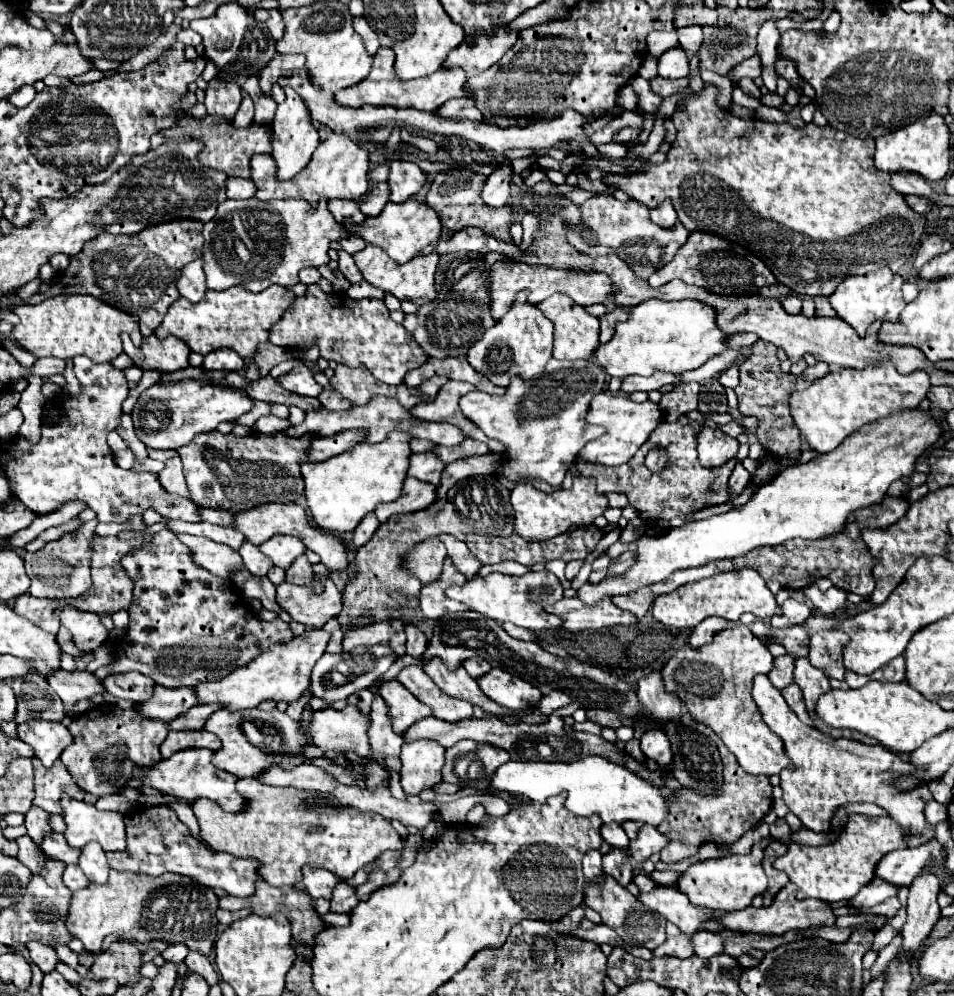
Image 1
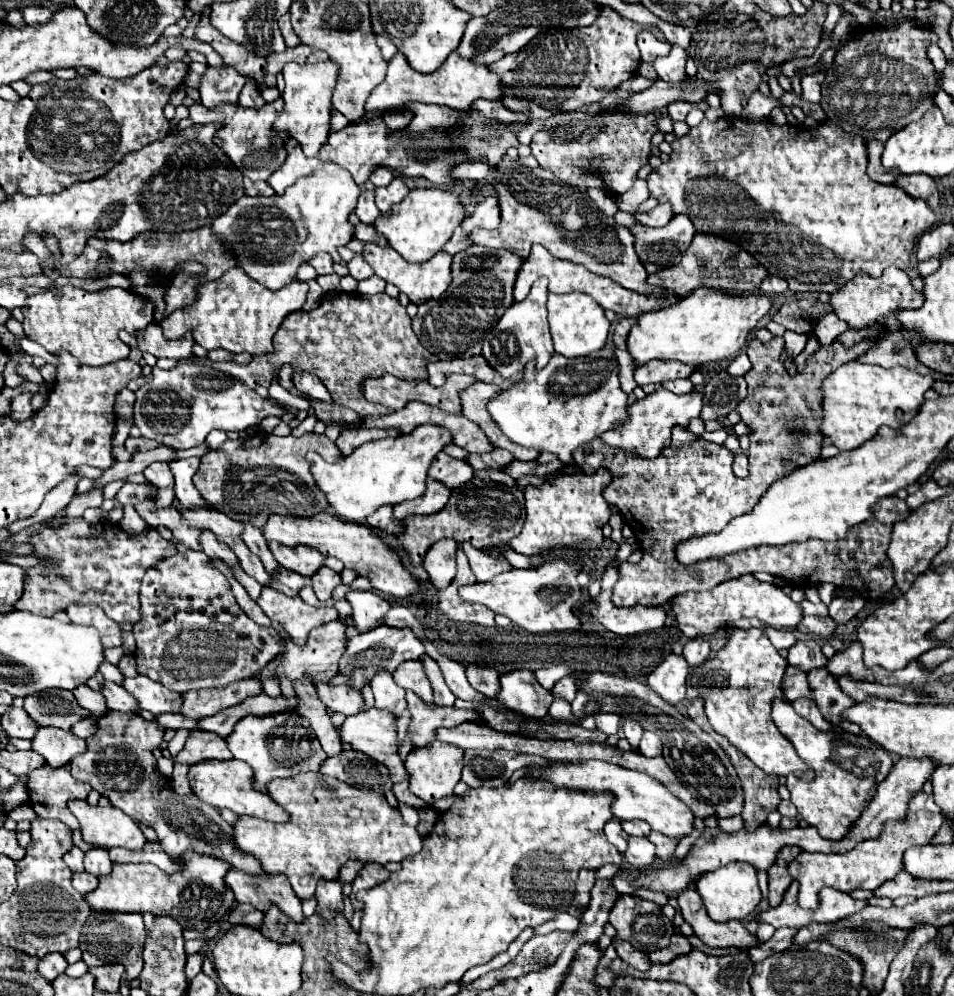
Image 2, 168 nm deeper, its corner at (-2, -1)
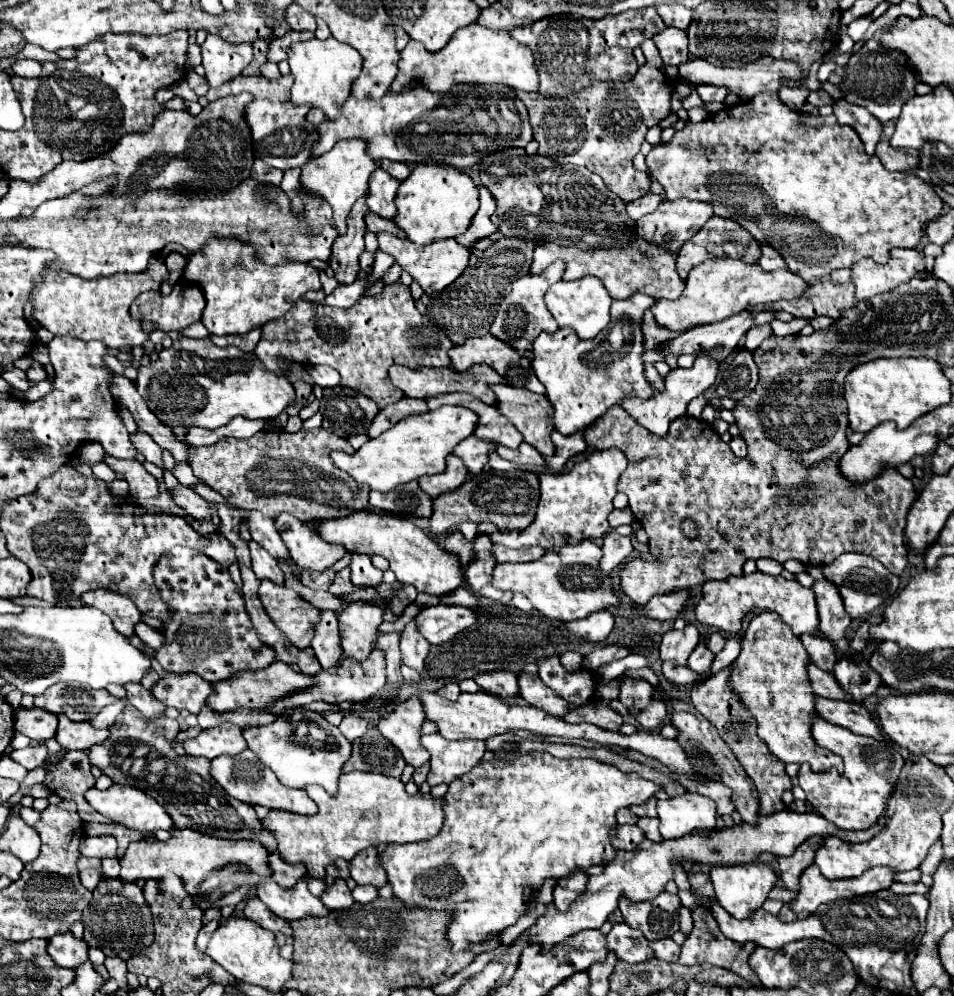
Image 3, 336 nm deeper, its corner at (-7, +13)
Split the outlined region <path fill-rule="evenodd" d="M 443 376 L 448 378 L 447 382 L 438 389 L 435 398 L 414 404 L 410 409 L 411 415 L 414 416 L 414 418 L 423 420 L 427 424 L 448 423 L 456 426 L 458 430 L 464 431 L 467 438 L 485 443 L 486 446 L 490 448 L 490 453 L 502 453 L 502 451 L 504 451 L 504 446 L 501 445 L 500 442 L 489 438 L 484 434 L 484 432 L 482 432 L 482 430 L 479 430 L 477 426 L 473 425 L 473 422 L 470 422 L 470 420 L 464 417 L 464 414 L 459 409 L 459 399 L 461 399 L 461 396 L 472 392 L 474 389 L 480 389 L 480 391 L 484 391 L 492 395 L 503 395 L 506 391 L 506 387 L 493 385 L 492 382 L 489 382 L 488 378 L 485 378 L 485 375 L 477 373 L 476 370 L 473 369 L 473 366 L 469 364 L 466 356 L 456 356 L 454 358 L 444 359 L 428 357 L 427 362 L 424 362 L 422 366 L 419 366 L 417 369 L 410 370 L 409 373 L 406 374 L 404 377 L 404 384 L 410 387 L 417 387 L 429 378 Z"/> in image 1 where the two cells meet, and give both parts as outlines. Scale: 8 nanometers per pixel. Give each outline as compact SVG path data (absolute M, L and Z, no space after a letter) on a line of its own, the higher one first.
M456 356L454 358L437 359L428 357L419 368L410 370L404 377L404 384L417 387L423 381L432 377L447 377L448 379L460 380L473 384L475 389L480 389L488 394L503 395L506 387L499 387L489 382L485 375L477 373L473 366L469 364L466 356Z
M447 379L445 385L436 392L435 398L414 404L410 413L414 418L423 420L427 424L448 423L456 426L458 430L464 431L467 438L485 443L490 448L490 453L500 454L504 451L504 446L485 435L482 430L473 425L473 422L466 419L459 409L461 396L474 389L473 384Z

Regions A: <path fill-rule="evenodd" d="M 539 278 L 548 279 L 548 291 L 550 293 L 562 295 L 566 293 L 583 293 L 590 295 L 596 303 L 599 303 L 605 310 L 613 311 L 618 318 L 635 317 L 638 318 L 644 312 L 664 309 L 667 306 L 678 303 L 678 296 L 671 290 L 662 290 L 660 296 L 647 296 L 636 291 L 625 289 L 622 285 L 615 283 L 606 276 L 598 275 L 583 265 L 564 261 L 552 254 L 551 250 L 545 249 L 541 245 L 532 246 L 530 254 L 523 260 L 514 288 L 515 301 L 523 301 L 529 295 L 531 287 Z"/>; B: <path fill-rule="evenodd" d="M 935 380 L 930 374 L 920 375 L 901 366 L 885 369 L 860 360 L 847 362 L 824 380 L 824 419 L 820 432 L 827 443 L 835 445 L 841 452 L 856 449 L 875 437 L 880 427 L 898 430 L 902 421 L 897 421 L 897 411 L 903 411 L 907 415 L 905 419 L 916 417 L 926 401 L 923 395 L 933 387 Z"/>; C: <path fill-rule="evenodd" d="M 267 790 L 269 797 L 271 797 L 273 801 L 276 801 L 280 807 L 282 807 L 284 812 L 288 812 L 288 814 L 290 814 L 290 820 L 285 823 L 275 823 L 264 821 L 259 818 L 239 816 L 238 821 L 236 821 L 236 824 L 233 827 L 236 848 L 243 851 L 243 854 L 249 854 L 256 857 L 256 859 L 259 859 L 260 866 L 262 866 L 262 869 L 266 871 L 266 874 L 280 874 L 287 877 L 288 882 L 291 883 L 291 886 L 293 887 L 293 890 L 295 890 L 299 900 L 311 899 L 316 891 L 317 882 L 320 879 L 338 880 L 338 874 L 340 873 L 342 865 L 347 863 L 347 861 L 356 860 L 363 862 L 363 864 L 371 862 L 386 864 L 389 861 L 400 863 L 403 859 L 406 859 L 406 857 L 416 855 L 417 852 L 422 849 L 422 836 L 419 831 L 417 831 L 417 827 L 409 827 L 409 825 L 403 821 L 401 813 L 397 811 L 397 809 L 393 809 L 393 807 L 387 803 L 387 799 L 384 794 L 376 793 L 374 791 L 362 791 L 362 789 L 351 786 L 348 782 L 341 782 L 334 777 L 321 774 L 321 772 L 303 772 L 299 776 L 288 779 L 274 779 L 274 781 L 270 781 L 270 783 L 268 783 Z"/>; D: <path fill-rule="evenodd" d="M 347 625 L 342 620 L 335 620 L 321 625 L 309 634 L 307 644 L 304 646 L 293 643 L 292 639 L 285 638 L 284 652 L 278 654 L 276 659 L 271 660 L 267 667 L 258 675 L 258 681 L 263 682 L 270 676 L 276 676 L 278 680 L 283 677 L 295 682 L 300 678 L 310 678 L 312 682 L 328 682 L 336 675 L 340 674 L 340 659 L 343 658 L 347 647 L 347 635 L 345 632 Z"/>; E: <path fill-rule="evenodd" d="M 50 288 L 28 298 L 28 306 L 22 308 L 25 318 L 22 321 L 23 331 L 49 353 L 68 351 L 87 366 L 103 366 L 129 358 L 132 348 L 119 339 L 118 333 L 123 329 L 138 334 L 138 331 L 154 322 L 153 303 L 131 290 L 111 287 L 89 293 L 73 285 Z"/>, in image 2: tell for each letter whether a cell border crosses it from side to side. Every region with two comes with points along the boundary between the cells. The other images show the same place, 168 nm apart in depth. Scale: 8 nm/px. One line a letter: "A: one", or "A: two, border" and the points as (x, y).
A: one
B: one
C: one
D: one
E: one

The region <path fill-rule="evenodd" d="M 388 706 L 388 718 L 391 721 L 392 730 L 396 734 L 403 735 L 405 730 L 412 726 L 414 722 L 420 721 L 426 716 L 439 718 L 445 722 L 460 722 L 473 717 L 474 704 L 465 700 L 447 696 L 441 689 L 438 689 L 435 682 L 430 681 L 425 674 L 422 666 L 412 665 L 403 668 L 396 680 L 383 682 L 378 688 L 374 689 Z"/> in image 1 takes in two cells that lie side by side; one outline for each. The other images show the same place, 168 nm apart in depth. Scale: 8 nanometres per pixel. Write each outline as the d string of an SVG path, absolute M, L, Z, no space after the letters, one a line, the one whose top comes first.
M412 665L403 668L396 680L407 687L417 700L428 706L432 710L433 717L439 720L454 723L473 717L474 704L447 696L438 689L435 682L430 681L422 666Z
M397 680L383 682L374 689L388 706L388 718L391 721L392 730L396 734L403 735L405 730L414 722L420 721L426 716L432 715L432 710L423 702L417 700L407 687L402 686Z

